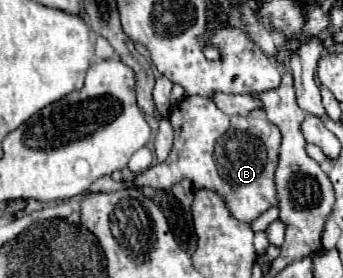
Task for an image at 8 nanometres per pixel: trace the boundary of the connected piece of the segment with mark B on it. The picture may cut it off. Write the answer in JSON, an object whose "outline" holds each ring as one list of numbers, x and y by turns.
{"outline":[[185,96,173,108,169,120,175,130,175,146,163,164,157,164,133,178,135,188,151,186,165,190,175,182,181,182,181,178,187,178,195,188,209,188,227,198,231,214,243,222,255,220,277,202,275,168,279,164,281,134,261,108,247,114,227,116,209,98]]}

